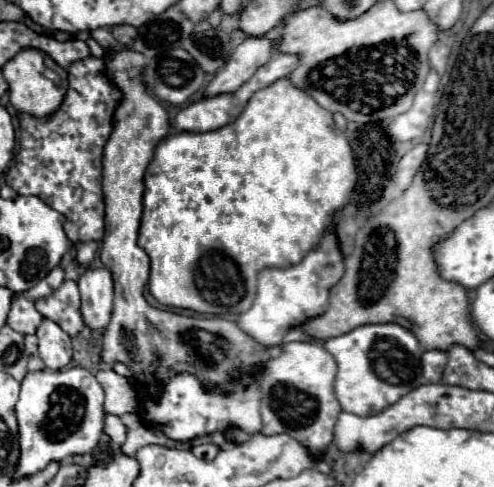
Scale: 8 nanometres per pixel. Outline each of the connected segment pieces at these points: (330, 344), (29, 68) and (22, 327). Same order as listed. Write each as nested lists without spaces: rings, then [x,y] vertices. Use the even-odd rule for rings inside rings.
[[[399,323],[355,327],[345,335],[327,339],[325,349],[335,357],[339,367],[335,377],[335,397],[341,403],[341,409],[359,417],[371,417],[385,411],[413,391],[415,379],[419,377],[417,365],[423,349],[413,331]]]
[[[21,51],[21,55],[15,55],[9,63],[5,63],[1,71],[9,83],[11,105],[19,115],[25,113],[37,119],[45,119],[61,107],[67,93],[67,71],[57,67],[57,63],[53,63],[43,51]]]
[[[19,295],[13,299],[7,323],[21,335],[33,335],[41,323],[43,315],[35,309],[33,301],[29,301],[25,295]]]

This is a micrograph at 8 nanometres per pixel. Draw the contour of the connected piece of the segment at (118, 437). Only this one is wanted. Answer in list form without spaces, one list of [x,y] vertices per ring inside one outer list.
[[[105,421],[105,433],[111,437],[115,445],[123,445],[125,441],[125,427],[119,421]]]

